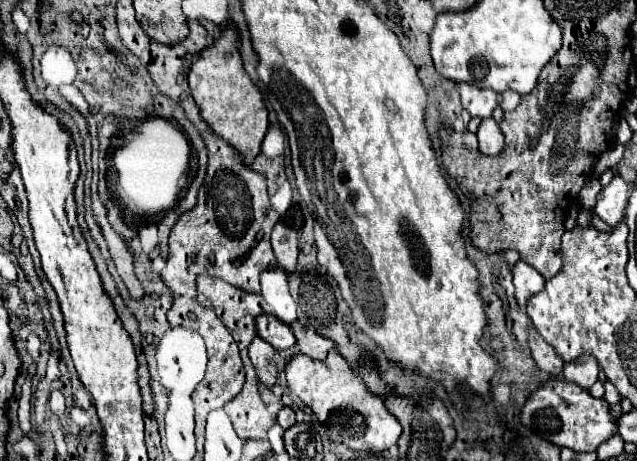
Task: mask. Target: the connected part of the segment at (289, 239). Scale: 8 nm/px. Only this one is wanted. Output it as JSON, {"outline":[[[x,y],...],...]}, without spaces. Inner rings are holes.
{"outline":[[[276,222],[272,228],[272,248],[278,264],[286,272],[294,272],[298,258],[298,232],[284,222]]]}

